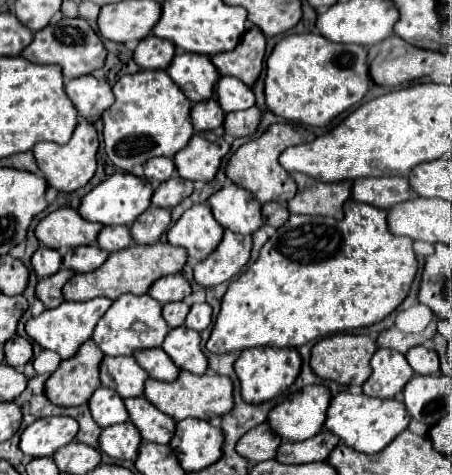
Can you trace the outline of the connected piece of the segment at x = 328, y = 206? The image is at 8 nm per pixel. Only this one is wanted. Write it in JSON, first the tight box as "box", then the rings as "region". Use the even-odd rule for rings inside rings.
{"box":[287,173,351,217],"region":[[[291,173],[297,183],[297,195],[287,203],[291,213],[343,217],[343,203],[351,197],[351,181],[321,183],[303,173]]]}

